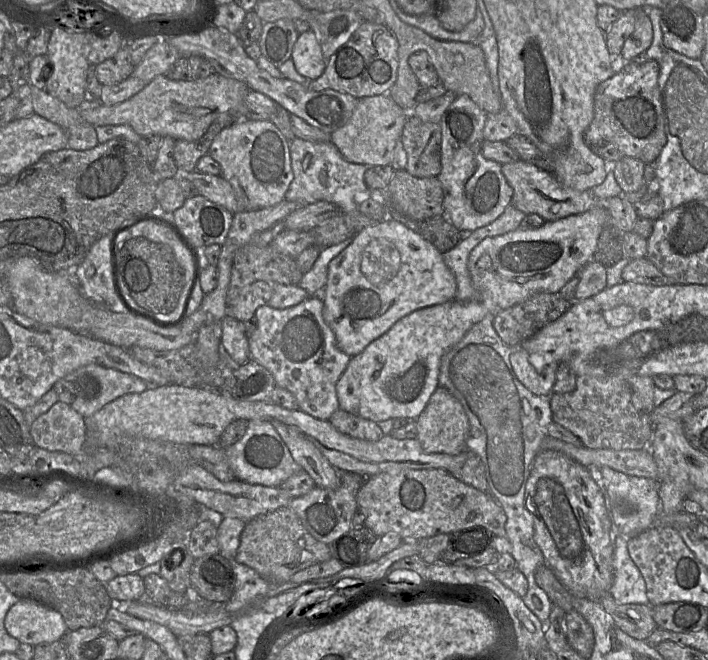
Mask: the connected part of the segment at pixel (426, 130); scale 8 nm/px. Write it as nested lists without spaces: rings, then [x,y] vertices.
[[[409,114],[404,125],[402,145],[407,155],[405,171],[417,178],[437,177],[441,172],[439,123],[424,122]]]

